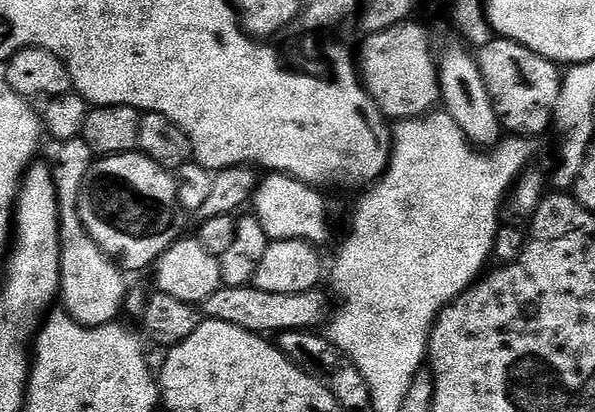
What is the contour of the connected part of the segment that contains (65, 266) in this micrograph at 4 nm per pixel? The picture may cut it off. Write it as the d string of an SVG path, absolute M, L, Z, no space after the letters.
M71 171L54 172L55 188L57 189L57 201L59 202L59 295L62 310L71 316L74 323L80 323L83 327L105 327L116 322L115 319L124 310L127 302L129 284L126 283L124 272L118 263L109 258L103 250L89 237L85 225L81 221L79 212L79 198L81 197L82 178L77 177Z

